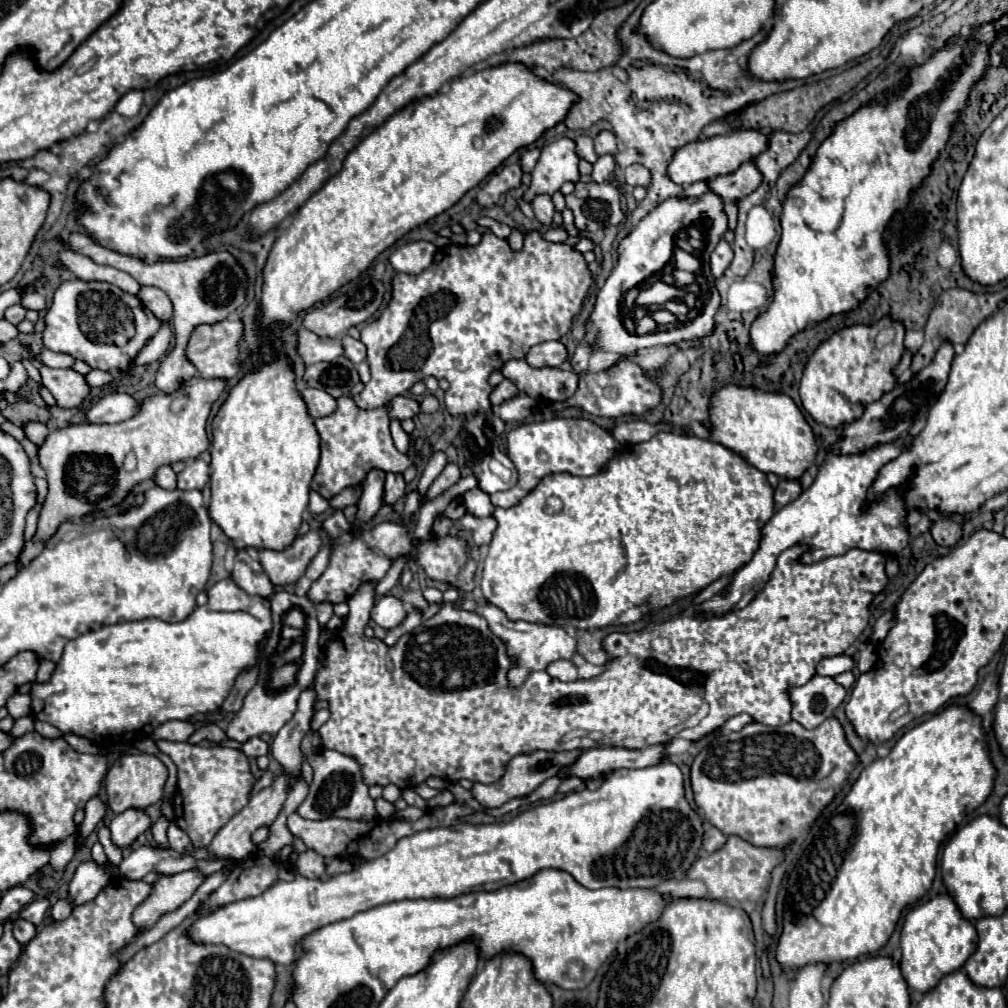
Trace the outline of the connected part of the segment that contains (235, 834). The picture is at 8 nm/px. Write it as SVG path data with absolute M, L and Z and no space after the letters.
M280 774L280 776L276 776L276 780L274 780L274 784L272 786L268 786L268 788L264 788L264 790L260 790L258 794L254 794L252 798L250 798L250 802L238 812L238 814L234 814L230 820L228 820L228 824L226 826L222 826L218 832L216 832L216 838L210 842L210 846L208 846L208 850L214 854L214 858L224 858L224 856L232 856L234 860L244 860L244 858L250 858L252 854L256 854L256 846L254 846L254 842L252 842L252 832L256 830L256 828L260 828L260 826L270 826L274 820L276 820L276 816L280 814L280 810L282 810L282 804L284 804L284 800L286 800L286 796L288 796L288 790L290 790L290 780L284 776L284 774Z

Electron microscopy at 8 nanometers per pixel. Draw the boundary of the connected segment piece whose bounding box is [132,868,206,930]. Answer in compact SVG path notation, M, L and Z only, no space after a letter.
M184 870L180 874L148 874L146 882L152 886L150 896L136 906L132 922L138 930L150 930L164 914L178 910L204 882L204 874L196 870Z

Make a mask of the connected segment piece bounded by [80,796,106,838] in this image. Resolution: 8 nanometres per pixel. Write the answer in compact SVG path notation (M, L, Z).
M94 796L94 798L90 798L88 800L88 804L86 804L86 808L84 808L84 822L82 822L82 826L80 826L80 838L86 838L94 828L96 828L96 824L104 818L104 814L106 814L106 806L104 806L104 802L98 798L98 796Z

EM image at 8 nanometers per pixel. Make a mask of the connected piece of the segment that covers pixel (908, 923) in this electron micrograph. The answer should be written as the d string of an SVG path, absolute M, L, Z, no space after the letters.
M938 894L924 906L914 906L902 926L900 934L900 948L902 948L902 960L900 970L908 986L916 992L926 994L940 982L944 974L950 974L952 970L960 970L972 950L976 950L976 928L972 922L964 920L958 906L948 894Z

